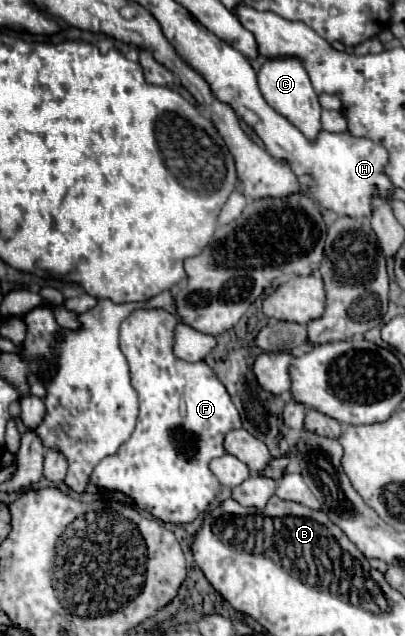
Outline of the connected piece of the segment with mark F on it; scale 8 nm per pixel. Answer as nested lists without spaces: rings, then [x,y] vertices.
[[[161,308],[155,310],[135,310],[121,324],[121,350],[127,356],[131,368],[131,384],[137,384],[139,394],[139,416],[137,426],[127,442],[123,442],[117,454],[103,458],[93,470],[89,482],[91,488],[107,488],[129,494],[139,510],[149,512],[151,516],[171,522],[171,524],[189,524],[201,516],[209,504],[221,492],[221,484],[215,474],[209,470],[209,462],[225,454],[225,434],[241,428],[241,416],[233,406],[229,392],[217,378],[215,370],[207,362],[185,362],[175,356],[175,326],[179,324],[177,316]]]

